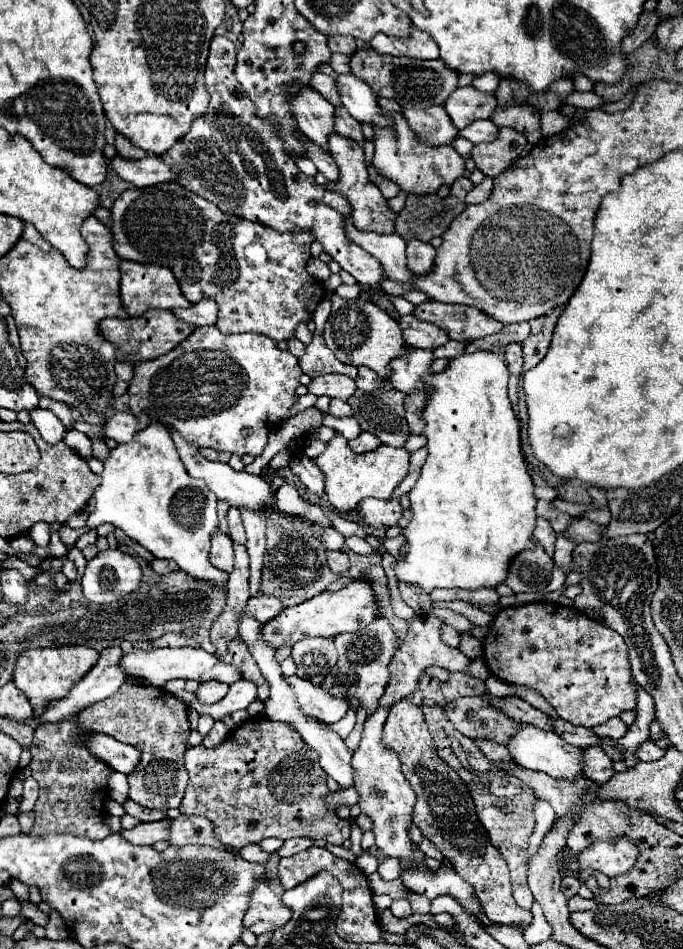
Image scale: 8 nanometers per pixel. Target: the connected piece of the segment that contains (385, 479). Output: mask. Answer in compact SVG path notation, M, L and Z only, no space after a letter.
M336 433L336 437L328 443L326 451L316 457L316 465L326 475L326 495L332 509L342 515L348 515L356 511L360 501L366 497L376 497L384 501L392 499L394 489L408 475L408 465L410 465L408 459L410 453L406 449L388 447L388 445L380 445L376 451L368 455L356 455L350 451L348 441L340 433Z

